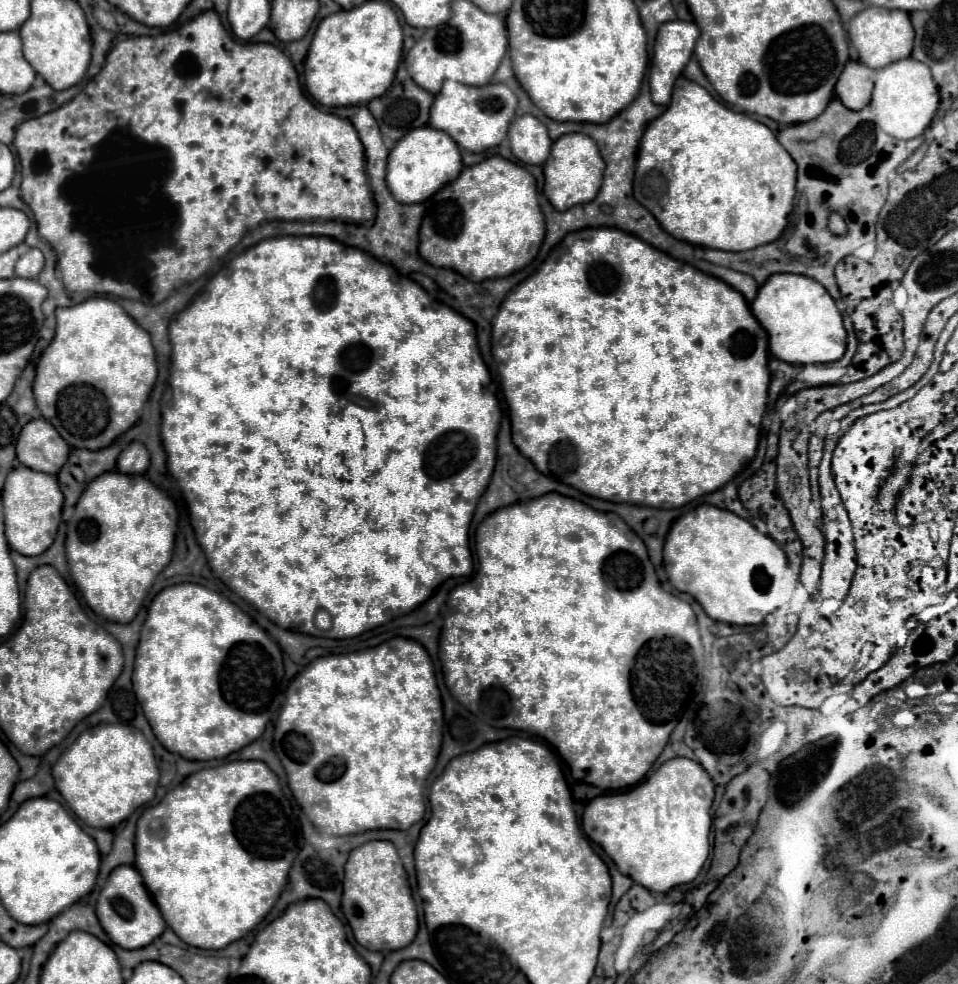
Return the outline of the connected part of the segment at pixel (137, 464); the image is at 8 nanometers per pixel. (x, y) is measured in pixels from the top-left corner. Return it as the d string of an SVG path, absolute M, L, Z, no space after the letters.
M131 442L117 460L117 470L121 474L143 474L147 466L149 466L149 452L141 442Z

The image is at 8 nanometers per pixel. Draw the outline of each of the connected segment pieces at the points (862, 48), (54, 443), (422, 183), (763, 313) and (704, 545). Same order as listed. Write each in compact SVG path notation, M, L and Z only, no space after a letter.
M869 6L869 8L861 10L857 16L851 18L851 22L847 26L847 32L849 32L851 44L859 52L859 60L865 66L871 66L871 68L883 68L891 62L901 60L901 58L909 58L911 50L913 50L915 30L911 26L909 14L903 12L903 10L889 10L889 8Z
M37 418L23 426L23 434L19 434L17 442L17 458L23 466L45 474L57 474L67 462L67 456L67 442L63 442L47 420Z
M421 126L407 132L391 150L387 160L387 186L397 202L401 204L419 204L429 200L445 184L453 182L463 170L461 150L453 138L431 126Z
M773 274L759 288L751 312L769 334L771 356L789 364L829 364L843 358L847 332L841 312L829 292L813 278L799 274Z
M701 504L673 522L665 538L663 558L665 558L669 582L679 592L691 594L713 620L737 624L737 626L761 624L765 616L769 616L771 610L775 610L775 606L771 606L769 596L771 592L775 592L775 584L779 588L779 582L775 580L783 580L783 574L787 570L787 556L771 536L761 534L755 526L751 526L747 520L739 518L737 514L729 510L721 510L711 504Z

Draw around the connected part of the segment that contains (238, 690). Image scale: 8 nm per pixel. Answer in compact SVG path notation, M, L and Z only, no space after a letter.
M175 584L161 590L149 606L136 651L133 690L163 748L187 760L225 758L257 740L275 712L275 702L281 706L281 650L265 630L225 596L199 584Z

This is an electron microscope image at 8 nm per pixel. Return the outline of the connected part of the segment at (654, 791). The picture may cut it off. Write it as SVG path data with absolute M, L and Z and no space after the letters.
M673 758L659 766L647 780L635 788L619 794L593 798L583 812L583 832L599 844L615 866L633 882L647 888L651 894L665 896L671 888L693 882L709 858L711 832L711 804L715 798L715 784L701 764L689 758Z

